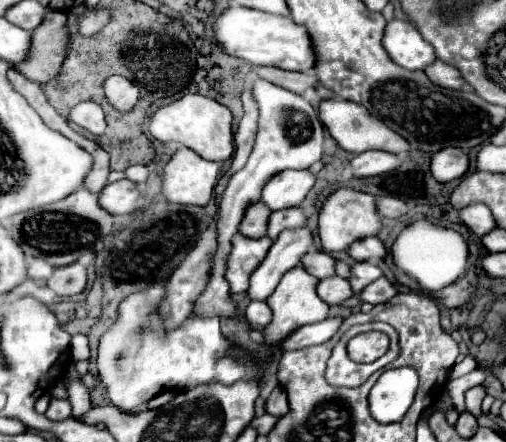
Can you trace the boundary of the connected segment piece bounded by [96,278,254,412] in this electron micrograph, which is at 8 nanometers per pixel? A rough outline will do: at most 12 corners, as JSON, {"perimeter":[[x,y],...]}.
{"perimeter":[[166,280],[126,296],[96,356],[110,402],[254,372],[216,316],[162,332]]}

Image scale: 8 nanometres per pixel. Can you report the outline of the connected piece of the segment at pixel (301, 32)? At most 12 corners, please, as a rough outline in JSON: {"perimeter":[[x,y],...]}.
{"perimeter":[[228,6],[212,24],[226,54],[308,72],[312,42],[290,18]]}

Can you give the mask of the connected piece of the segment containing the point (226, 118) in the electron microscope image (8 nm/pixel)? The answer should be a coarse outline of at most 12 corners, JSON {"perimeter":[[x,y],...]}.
{"perimeter":[[202,94],[156,110],[160,142],[206,160],[234,152],[232,114]]}

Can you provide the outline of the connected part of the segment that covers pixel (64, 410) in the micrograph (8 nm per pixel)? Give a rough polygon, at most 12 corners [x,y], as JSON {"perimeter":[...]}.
{"perimeter":[[52,398],[46,410],[50,420],[64,420],[72,414],[68,400]]}

